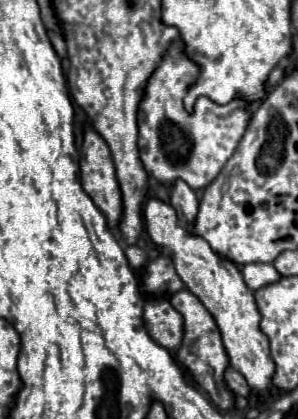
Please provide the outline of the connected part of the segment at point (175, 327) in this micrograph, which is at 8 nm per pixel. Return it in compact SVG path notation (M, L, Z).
M153 299L145 303L145 323L151 337L165 349L175 351L181 345L183 317L167 299Z

